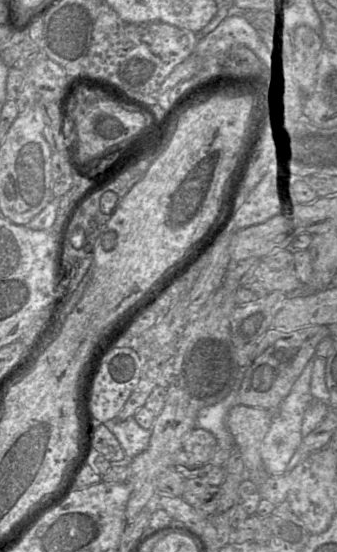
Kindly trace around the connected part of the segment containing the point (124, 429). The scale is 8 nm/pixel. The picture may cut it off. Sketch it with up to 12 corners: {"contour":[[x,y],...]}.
{"contour":[[133,417],[105,424],[126,456],[147,449],[151,431]]}

